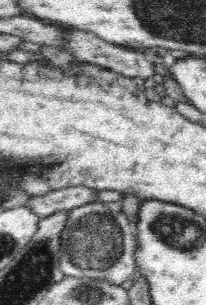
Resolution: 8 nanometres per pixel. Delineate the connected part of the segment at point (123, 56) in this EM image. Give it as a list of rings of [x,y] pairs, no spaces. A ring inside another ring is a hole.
[[[65,31],[65,41],[65,52],[82,62],[96,64],[129,78],[147,79],[155,74],[154,64],[141,52],[107,43],[91,32]]]

